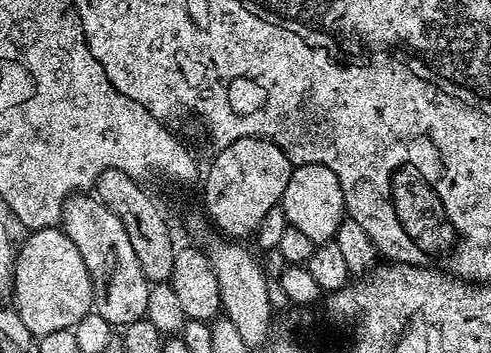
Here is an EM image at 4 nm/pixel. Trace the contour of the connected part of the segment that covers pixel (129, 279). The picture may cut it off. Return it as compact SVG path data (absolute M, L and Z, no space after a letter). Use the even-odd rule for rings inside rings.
M78 191L65 198L61 206L60 228L75 243L83 263L87 265L93 284L93 309L113 327L124 327L146 316L150 282L143 275L139 259L127 240L123 223L96 196Z

